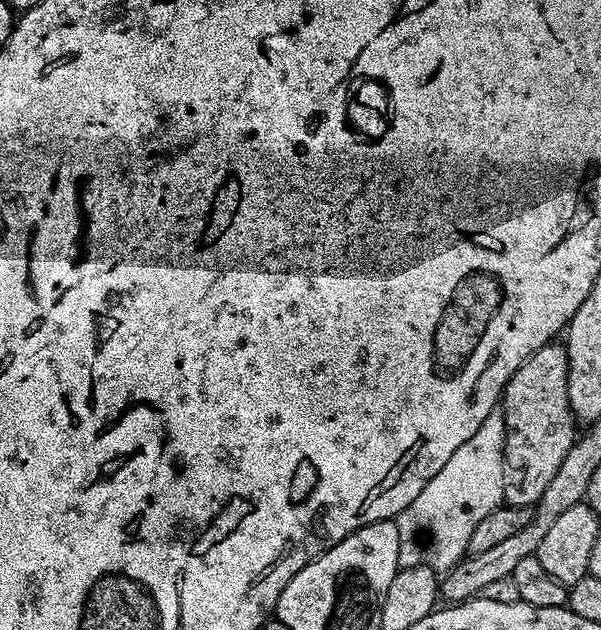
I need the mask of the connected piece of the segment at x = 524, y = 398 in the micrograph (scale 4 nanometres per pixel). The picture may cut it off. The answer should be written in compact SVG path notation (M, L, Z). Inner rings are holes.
M565 344L540 347L512 375L500 402L506 424L502 496L507 505L537 505L540 495L552 483L564 455L576 440L574 412L568 403L568 355Z

